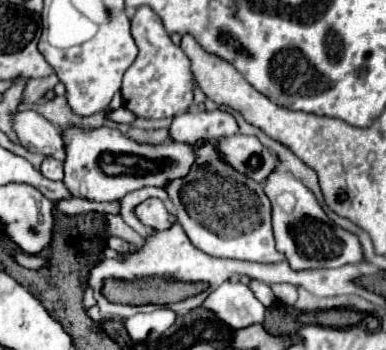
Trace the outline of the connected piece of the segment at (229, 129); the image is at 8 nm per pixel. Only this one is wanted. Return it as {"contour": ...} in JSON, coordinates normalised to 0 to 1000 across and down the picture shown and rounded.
{"contour":[[[484,317],[448,334],[438,363],[438,397],[459,409],[510,414],[531,403],[541,420],[562,420],[573,391],[593,391],[619,380],[619,357],[609,334],[588,317]]]}

